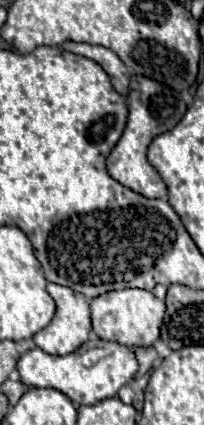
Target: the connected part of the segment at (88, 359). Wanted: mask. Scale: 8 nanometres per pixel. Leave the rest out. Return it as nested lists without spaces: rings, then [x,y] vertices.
[[[97,339],[97,342],[87,341],[82,348],[66,356],[52,356],[34,348],[18,360],[18,372],[26,386],[60,390],[78,408],[82,404],[96,404],[104,398],[114,398],[118,390],[136,376],[138,360],[128,346]]]

